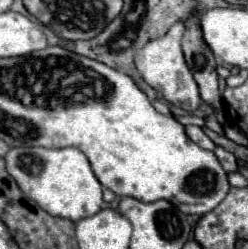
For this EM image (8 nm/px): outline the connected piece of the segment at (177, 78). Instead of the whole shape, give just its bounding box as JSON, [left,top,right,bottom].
[136,23,202,111]

